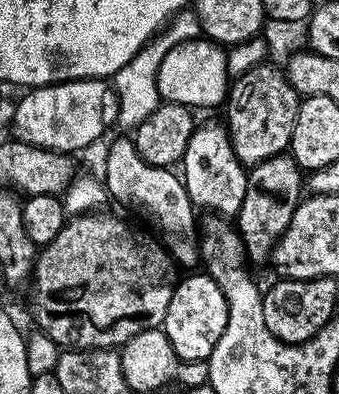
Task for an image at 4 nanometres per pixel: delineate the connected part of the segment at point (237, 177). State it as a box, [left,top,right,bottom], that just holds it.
[183,124,249,219]

